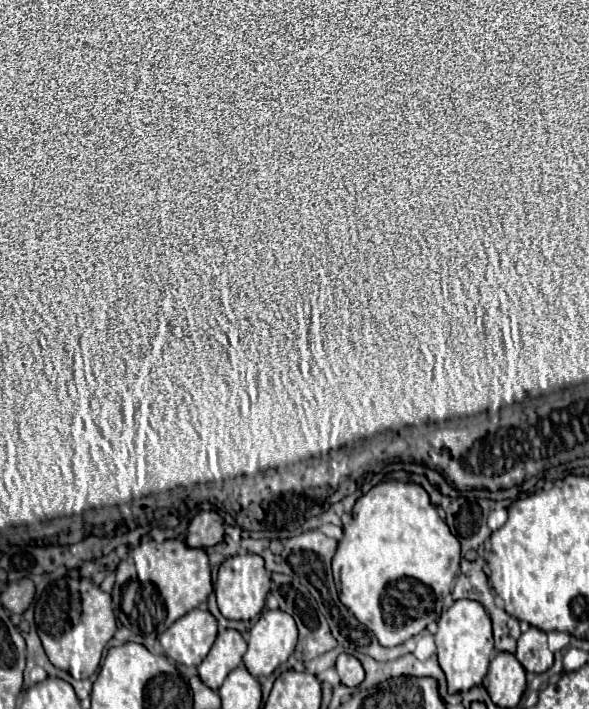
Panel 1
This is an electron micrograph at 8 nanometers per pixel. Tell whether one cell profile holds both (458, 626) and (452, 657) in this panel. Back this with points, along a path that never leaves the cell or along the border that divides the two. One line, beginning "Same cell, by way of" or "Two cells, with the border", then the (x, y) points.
Same cell, by way of (448, 643)

